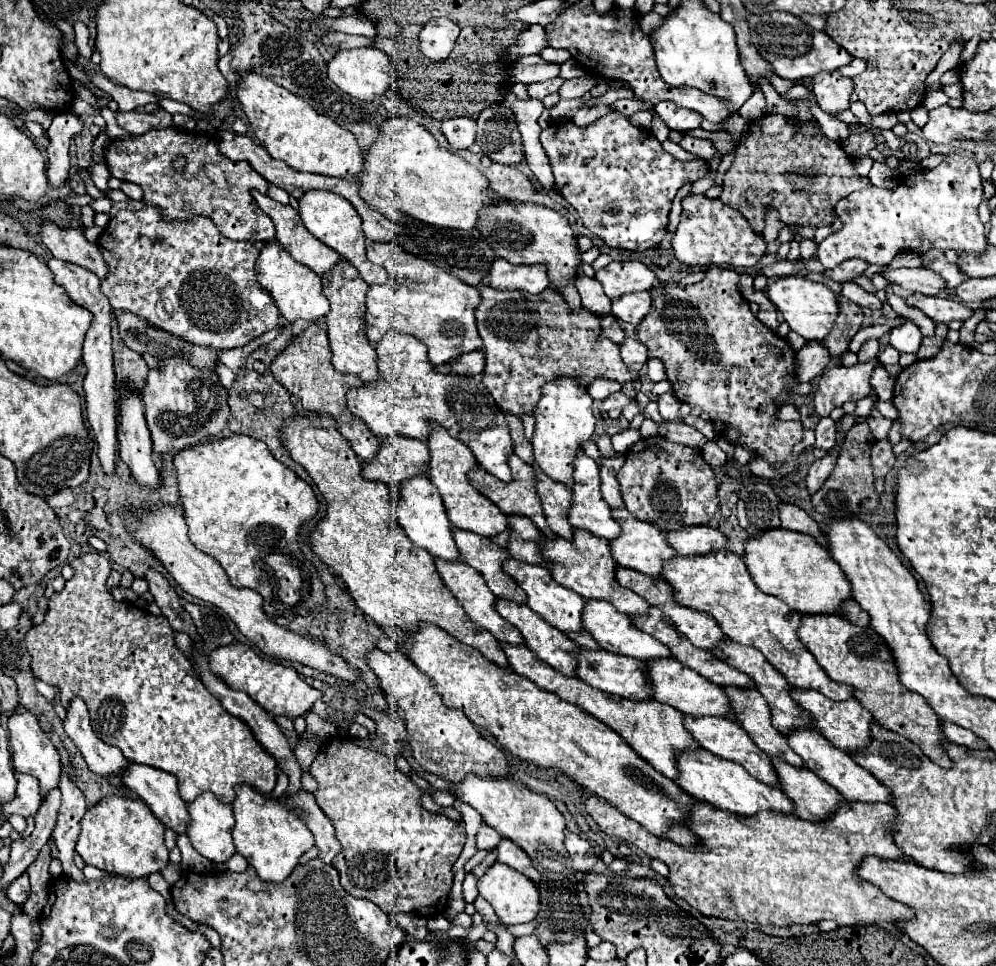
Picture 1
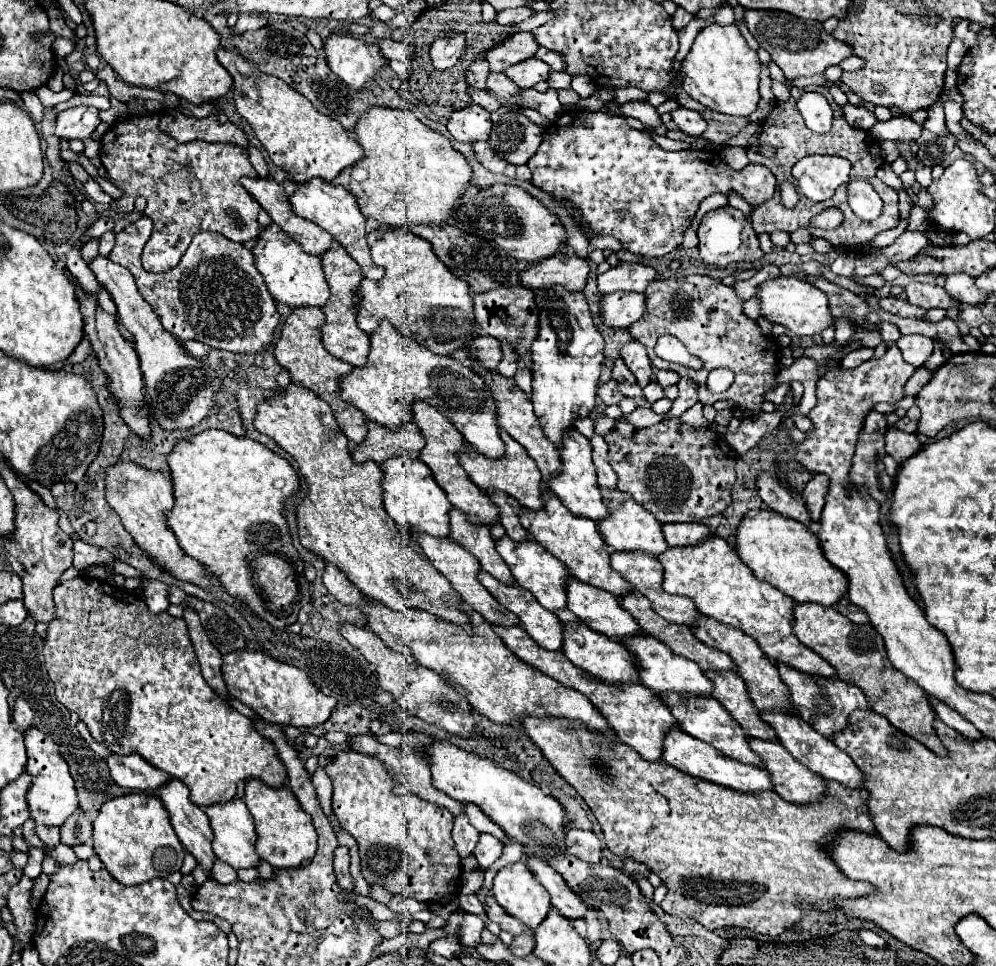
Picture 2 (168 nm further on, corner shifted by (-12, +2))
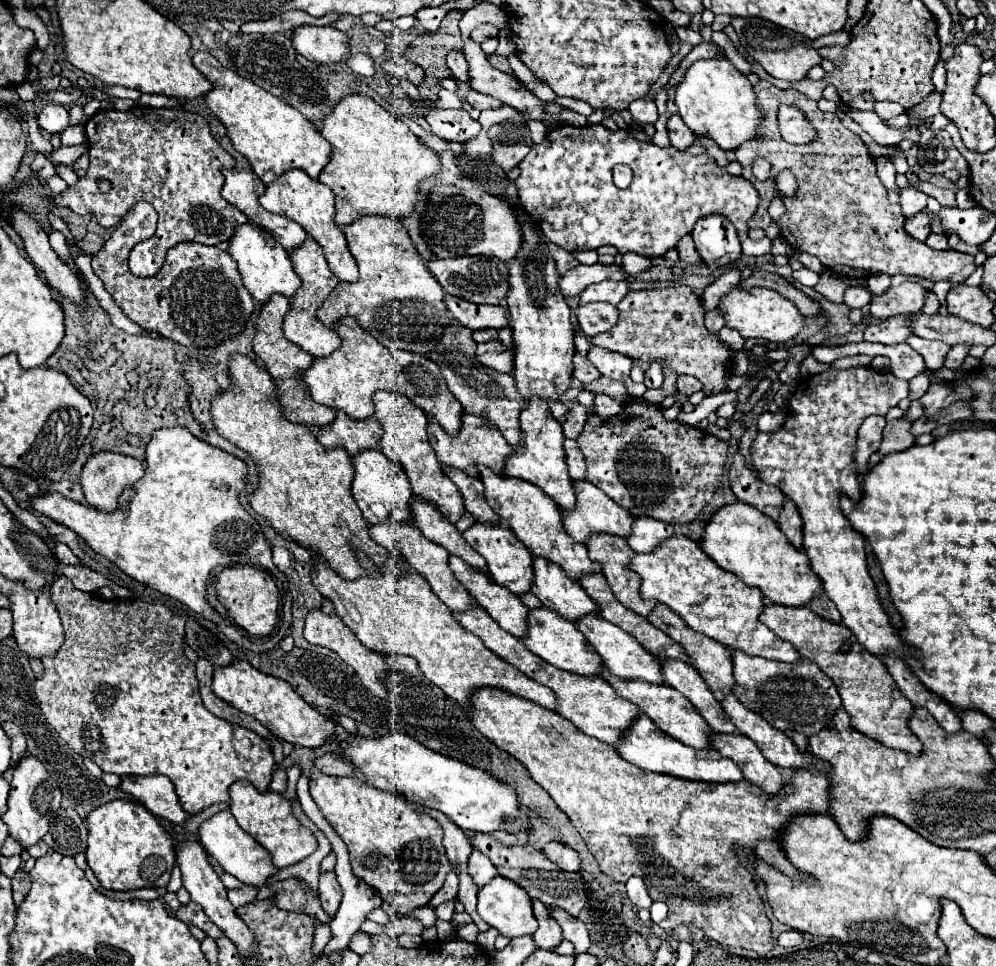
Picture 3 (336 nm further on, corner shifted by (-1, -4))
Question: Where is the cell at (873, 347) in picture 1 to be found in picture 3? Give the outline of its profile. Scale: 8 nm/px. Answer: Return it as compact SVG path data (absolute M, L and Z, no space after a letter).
M895 315L879 325L869 325L865 329L865 341L873 343L883 343L883 345L893 345L893 343L903 343L911 333L911 317L913 315Z

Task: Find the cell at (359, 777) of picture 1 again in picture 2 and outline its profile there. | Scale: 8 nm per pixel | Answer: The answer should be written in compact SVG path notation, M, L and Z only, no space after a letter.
M340 751L326 765L332 779L332 811L358 843L362 877L392 895L406 895L420 903L454 897L460 885L460 857L452 839L454 815L414 793L396 795L386 765L372 755Z

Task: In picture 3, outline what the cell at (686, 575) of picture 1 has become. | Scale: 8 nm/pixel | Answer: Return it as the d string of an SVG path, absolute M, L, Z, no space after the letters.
M673 535L657 545L651 553L637 553L629 565L641 577L641 597L655 599L675 611L687 627L699 631L725 647L745 651L747 655L775 659L775 661L797 661L797 649L779 639L767 625L757 617L763 609L763 595L757 587L745 585L737 575L723 571L709 555L689 537Z

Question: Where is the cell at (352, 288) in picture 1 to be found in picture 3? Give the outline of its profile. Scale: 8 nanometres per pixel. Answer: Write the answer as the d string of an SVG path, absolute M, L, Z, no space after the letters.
M307 237L295 251L291 251L289 259L293 263L295 273L299 273L301 287L289 299L291 307L283 319L283 335L313 357L327 357L327 355L331 355L331 351L335 351L339 347L341 339L339 339L339 335L335 335L333 329L325 327L323 323L319 323L319 319L315 319L315 311L319 309L319 303L323 301L323 297L327 297L333 291L333 287L337 285L337 279L335 279L335 275L331 275L327 263L323 259L323 249L311 237Z

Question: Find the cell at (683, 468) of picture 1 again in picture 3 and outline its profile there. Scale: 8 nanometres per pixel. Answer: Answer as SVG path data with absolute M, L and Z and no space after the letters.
M645 399L625 403L619 415L605 419L599 427L589 423L591 415L595 413L587 411L585 427L577 437L577 445L587 463L585 479L595 487L599 487L617 505L625 507L635 517L647 515L669 525L687 525L711 501L713 493L717 491L717 483L719 483L719 477L723 475L723 465L727 459L729 445L725 441L721 441L719 437L707 431L685 425L677 419L675 421L663 419L663 409Z

